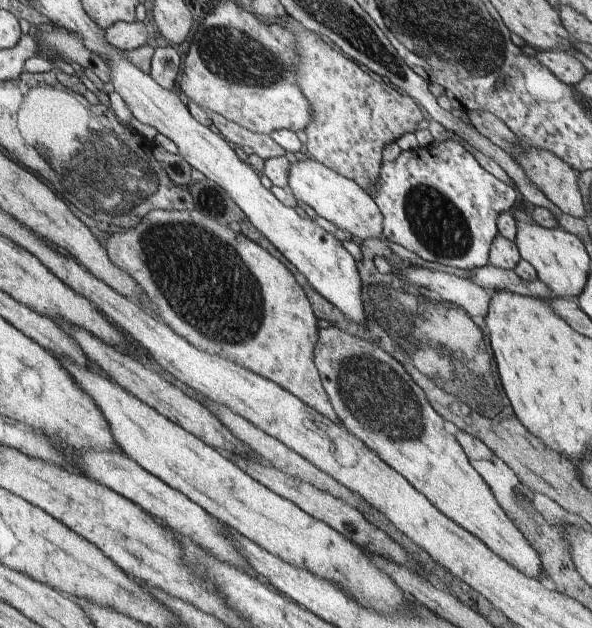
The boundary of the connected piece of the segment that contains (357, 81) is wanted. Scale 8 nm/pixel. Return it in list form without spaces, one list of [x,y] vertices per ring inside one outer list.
[[[285,16],[275,19],[273,22],[291,29],[296,38],[296,45],[300,48],[298,51],[300,62],[291,62],[289,68],[291,68],[291,72],[296,76],[296,81],[312,104],[312,119],[305,128],[307,143],[304,144],[304,152],[315,161],[334,169],[335,172],[358,181],[364,190],[373,194],[376,190],[379,171],[382,168],[381,150],[383,150],[383,146],[396,142],[404,134],[415,132],[417,124],[423,120],[421,107],[417,106],[409,96],[397,92],[395,87],[389,86],[389,83],[373,80],[367,72],[363,72],[357,66],[356,62],[353,62],[353,59],[345,58],[345,55],[341,54],[341,50],[337,48],[333,50],[333,45],[327,40],[324,40],[316,32],[306,29],[293,18]]]

